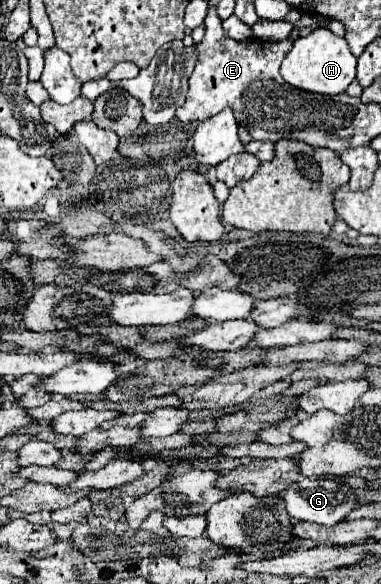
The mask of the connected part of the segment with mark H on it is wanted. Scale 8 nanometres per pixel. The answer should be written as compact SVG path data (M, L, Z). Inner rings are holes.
M317 28L309 36L299 36L295 40L293 50L281 64L281 76L295 88L335 96L345 92L345 88L355 80L355 68L357 58L351 54L347 40L343 36L335 36L329 28Z

